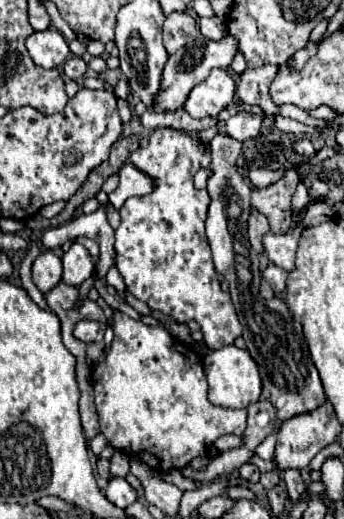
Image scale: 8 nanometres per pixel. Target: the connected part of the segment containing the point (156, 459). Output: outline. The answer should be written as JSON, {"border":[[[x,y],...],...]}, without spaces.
{"border":[[[115,311],[113,333],[115,337],[105,361],[101,361],[93,371],[99,429],[113,449],[123,451],[129,457],[141,457],[141,461],[151,469],[167,473],[171,469],[183,469],[195,457],[209,451],[221,435],[243,435],[247,427],[247,409],[225,409],[213,405],[207,399],[207,379],[199,355],[195,361],[195,355],[183,343],[175,341],[169,331],[145,325],[121,311]]]}

